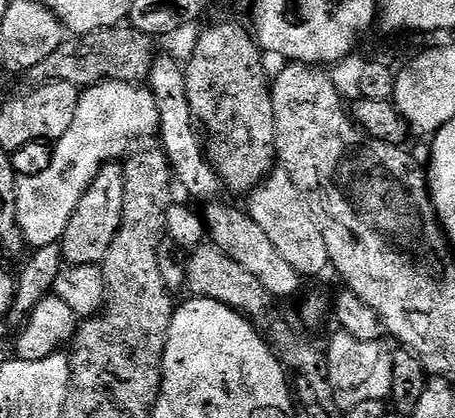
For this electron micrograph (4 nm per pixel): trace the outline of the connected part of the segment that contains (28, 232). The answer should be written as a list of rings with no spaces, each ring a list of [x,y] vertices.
[[[109,81],[85,89],[79,95],[76,118],[72,118],[68,134],[53,145],[54,157],[48,170],[27,176],[18,184],[16,218],[23,241],[31,249],[58,244],[80,198],[98,173],[111,162],[121,161],[137,145],[137,140],[153,137],[157,130],[158,107],[149,87]]]

